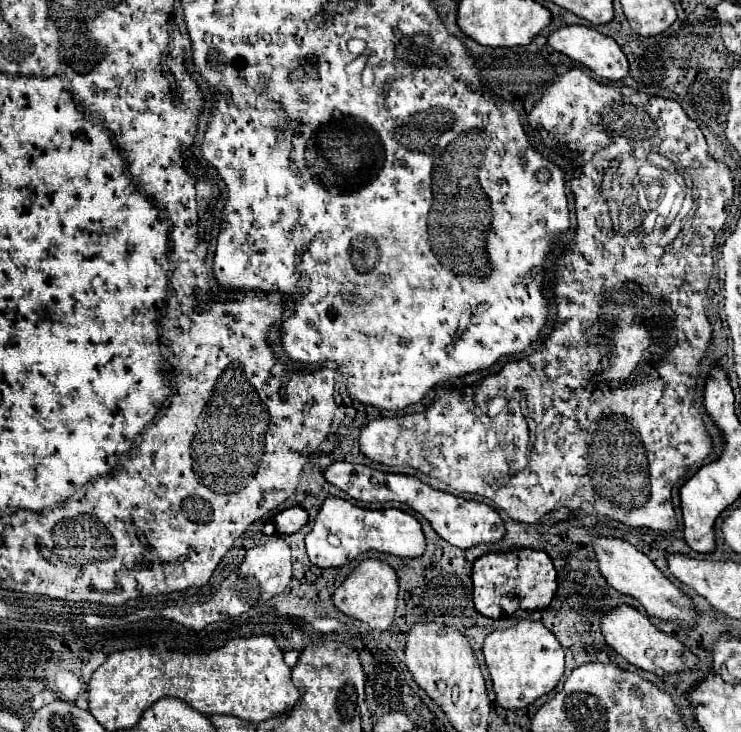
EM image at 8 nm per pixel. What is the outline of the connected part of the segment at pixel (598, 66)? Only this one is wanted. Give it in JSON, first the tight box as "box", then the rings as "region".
{"box":[548,24,628,82],"region":[[[578,24],[564,26],[564,28],[556,30],[556,32],[552,32],[548,42],[550,42],[550,46],[554,50],[566,54],[568,58],[572,58],[572,60],[576,60],[576,62],[580,62],[584,66],[588,66],[596,76],[600,76],[604,80],[616,82],[616,80],[622,80],[622,78],[628,76],[628,60],[626,60],[624,52],[620,50],[620,46],[612,38],[596,32],[594,28],[578,26]]]}

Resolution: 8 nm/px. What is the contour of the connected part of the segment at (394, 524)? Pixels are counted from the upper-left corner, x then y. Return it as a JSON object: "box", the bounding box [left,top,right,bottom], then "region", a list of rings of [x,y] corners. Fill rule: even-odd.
{"box":[306,496,424,568],"region":[[[330,496],[324,500],[314,528],[306,536],[306,552],[314,566],[330,568],[330,566],[344,566],[354,560],[360,552],[378,550],[386,554],[394,554],[400,558],[418,558],[424,552],[424,534],[420,522],[400,508],[386,508],[386,510],[368,510],[350,504],[344,498]],[[328,534],[336,534],[340,538],[340,546],[334,548],[326,542]]]}

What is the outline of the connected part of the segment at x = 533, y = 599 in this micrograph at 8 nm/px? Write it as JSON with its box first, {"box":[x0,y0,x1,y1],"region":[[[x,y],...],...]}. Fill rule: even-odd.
{"box":[472,548,556,618],"region":[[[514,548],[506,552],[490,552],[476,558],[472,566],[474,606],[482,616],[500,618],[516,610],[542,610],[550,604],[556,590],[556,570],[544,550]]]}

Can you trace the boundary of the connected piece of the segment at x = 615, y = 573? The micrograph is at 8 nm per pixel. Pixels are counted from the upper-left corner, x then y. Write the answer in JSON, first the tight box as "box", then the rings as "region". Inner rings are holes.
{"box":[592,536,696,626],"region":[[[594,536],[592,548],[594,548],[596,562],[598,562],[598,570],[612,588],[636,598],[650,616],[658,616],[662,620],[672,620],[682,626],[694,624],[696,612],[692,610],[692,602],[652,564],[652,560],[646,554],[636,550],[630,542],[620,540],[620,538]]]}

